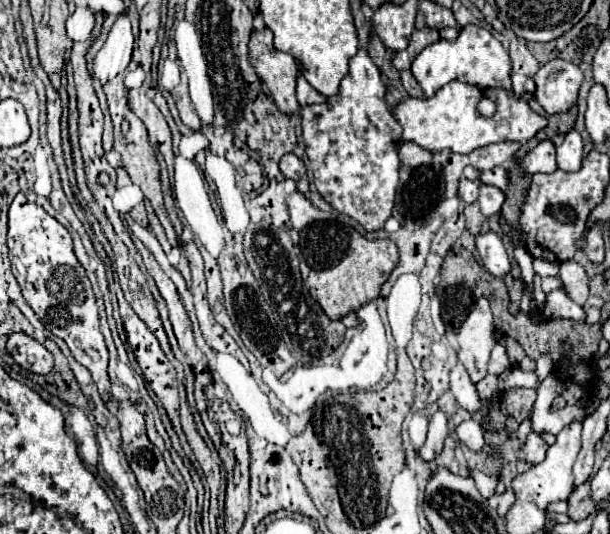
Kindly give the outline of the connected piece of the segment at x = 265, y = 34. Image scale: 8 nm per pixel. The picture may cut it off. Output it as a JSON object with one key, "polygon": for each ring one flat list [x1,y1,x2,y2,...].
{"polygon":[[261,29,251,33,249,41,249,61,257,71,259,79,269,87,275,105,293,115,299,109,295,99,295,77,297,65,289,53,277,51,273,47,273,33,271,29]]}

